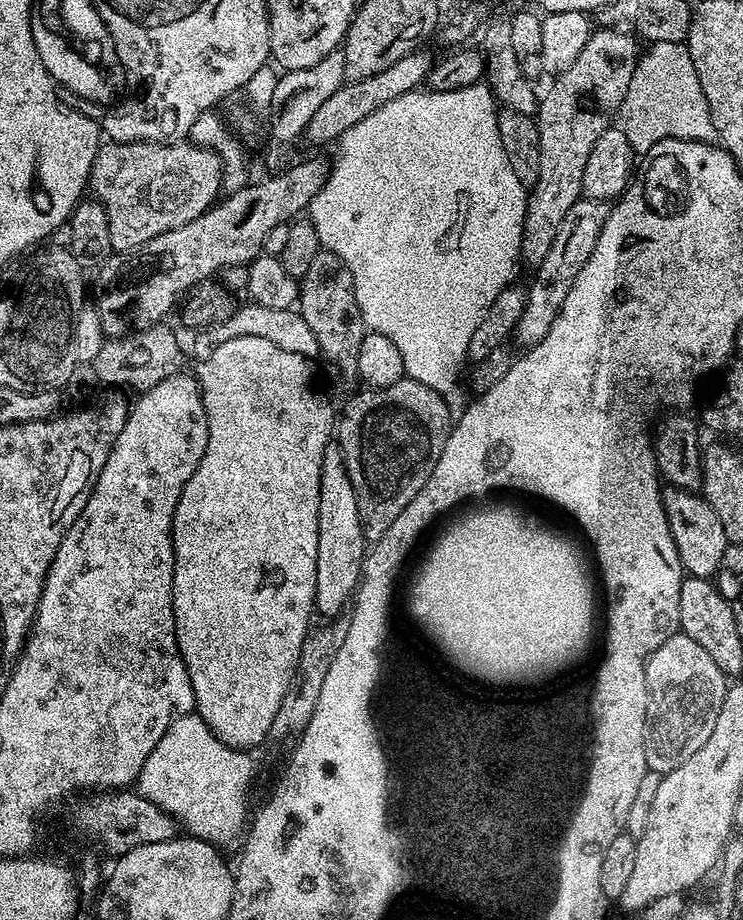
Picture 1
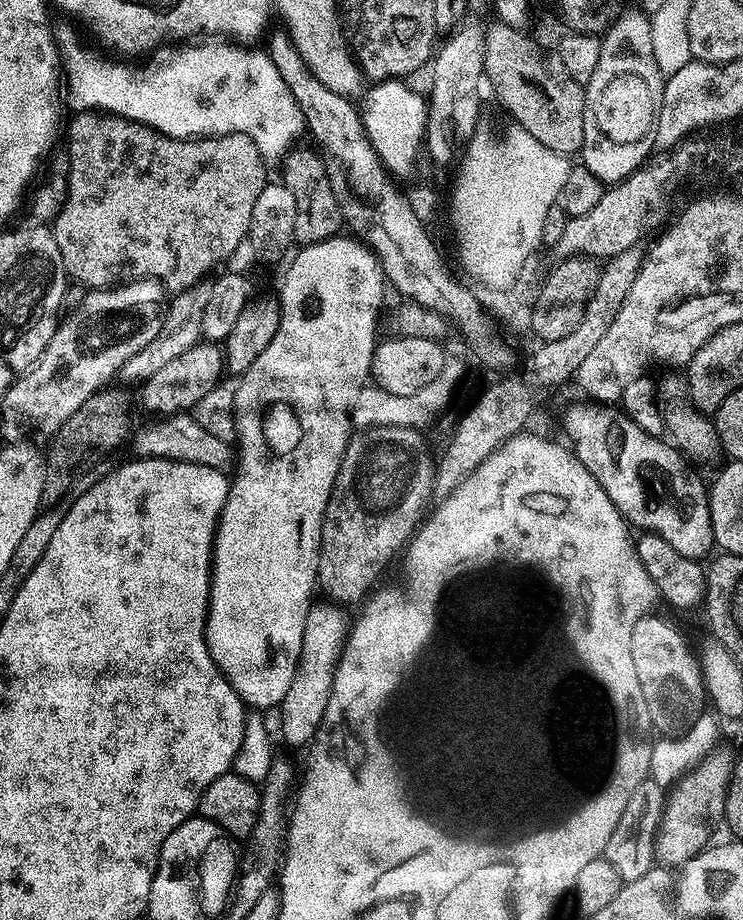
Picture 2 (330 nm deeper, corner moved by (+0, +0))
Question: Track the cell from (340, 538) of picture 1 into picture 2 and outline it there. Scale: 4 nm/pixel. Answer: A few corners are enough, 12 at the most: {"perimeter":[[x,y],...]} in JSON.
{"perimeter":[[337,607],[306,614],[302,654],[278,705],[280,736],[311,745],[350,633]]}

